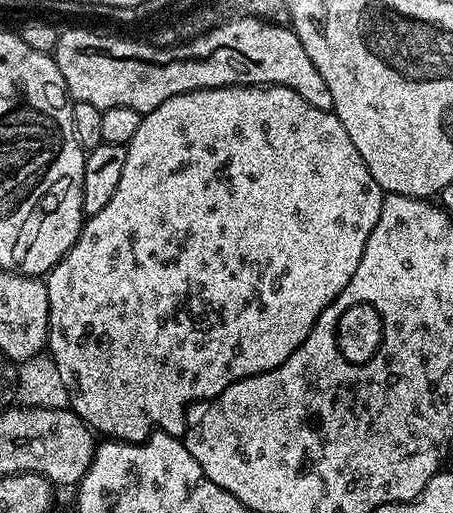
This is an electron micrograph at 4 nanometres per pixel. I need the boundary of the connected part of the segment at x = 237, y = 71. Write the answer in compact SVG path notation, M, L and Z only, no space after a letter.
M248 16L227 20L202 36L171 48L155 48L149 42L141 44L122 36L101 36L86 28L63 27L52 55L70 91L71 101L88 102L100 109L132 106L132 110L145 114L156 110L160 102L176 98L176 94L201 88L268 84L296 90L304 102L312 102L312 106L325 112L334 107L320 70L304 54L304 46L300 46L294 29L269 19Z

